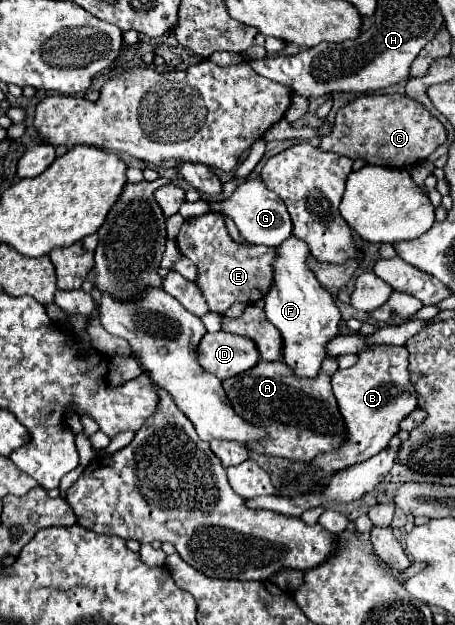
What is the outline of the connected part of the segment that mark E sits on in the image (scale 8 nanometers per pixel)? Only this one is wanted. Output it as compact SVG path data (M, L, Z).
M207 212L205 216L185 220L177 242L183 256L187 256L199 268L197 284L201 286L211 312L223 314L233 302L253 304L267 294L273 280L271 260L275 256L275 248L251 244L241 246L233 242L225 226L225 216L217 212Z

